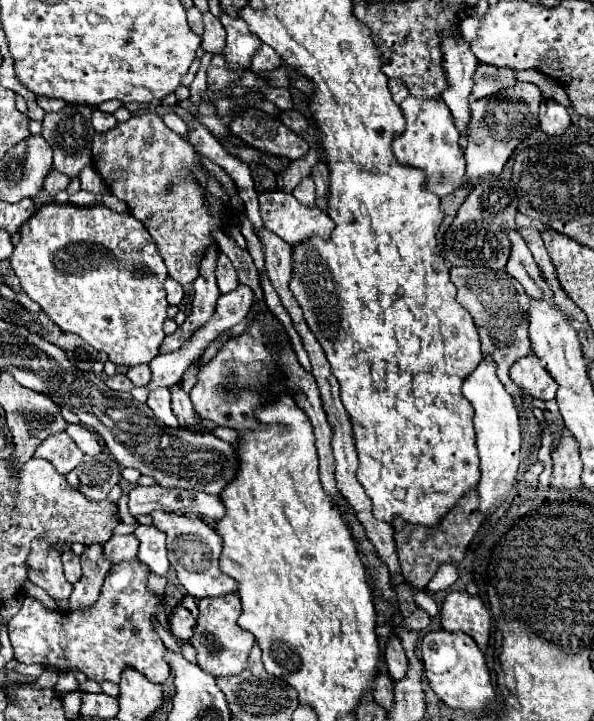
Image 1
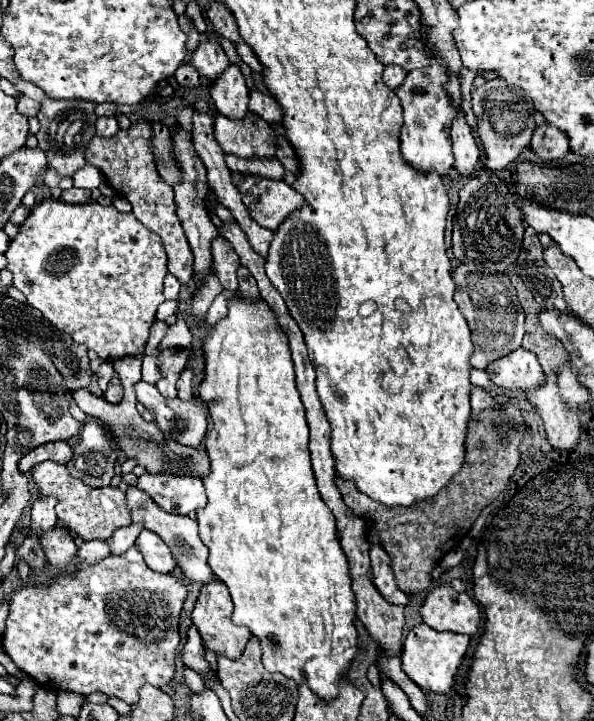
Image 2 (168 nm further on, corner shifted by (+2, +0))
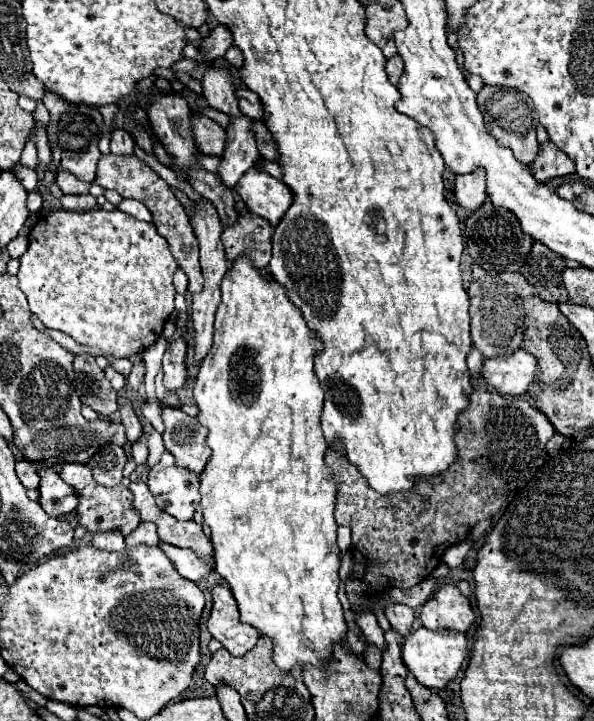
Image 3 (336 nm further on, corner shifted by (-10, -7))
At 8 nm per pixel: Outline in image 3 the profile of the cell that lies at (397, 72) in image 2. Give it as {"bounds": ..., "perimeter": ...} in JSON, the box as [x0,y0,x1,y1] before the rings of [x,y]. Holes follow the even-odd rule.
{"bounds":[386,55,404,85],"perimeter":[[[398,55],[386,59],[386,73],[388,73],[388,77],[390,77],[390,81],[394,85],[398,85],[398,81],[402,77],[402,71],[404,71],[404,63],[402,63],[402,59]]]}

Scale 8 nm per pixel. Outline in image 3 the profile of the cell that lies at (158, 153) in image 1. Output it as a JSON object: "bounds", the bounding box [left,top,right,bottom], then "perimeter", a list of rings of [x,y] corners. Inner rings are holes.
{"bounds":[94,155,202,293],"perimeter":[[[102,155],[102,159],[98,161],[98,173],[94,183],[98,183],[104,189],[114,189],[118,191],[122,197],[126,199],[136,199],[140,203],[144,203],[148,207],[148,211],[154,217],[154,227],[156,231],[166,239],[176,263],[184,269],[184,273],[190,279],[188,291],[190,293],[200,293],[202,291],[202,271],[200,271],[200,263],[198,263],[198,243],[196,243],[196,235],[192,231],[192,225],[188,221],[188,215],[184,211],[184,207],[180,205],[180,201],[174,197],[174,193],[170,191],[168,183],[162,181],[146,163],[142,163],[136,155],[130,157],[122,157],[122,155]]]}

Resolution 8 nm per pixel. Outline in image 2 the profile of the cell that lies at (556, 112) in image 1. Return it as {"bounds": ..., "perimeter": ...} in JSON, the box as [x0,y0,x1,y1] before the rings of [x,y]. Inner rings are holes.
{"bounds":[530,122,570,160],"perimeter":[[[548,122],[540,124],[534,130],[530,146],[542,160],[560,160],[570,150],[568,136],[564,136],[564,132],[560,132],[558,128],[552,128],[552,124]]]}

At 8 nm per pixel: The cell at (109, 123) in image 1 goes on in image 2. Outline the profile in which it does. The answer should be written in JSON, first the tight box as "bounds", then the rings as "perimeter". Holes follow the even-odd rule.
{"bounds":[96,116,118,138],"perimeter":[[[100,116],[96,120],[96,134],[98,136],[108,138],[108,136],[114,136],[116,132],[118,132],[118,122],[114,116]]]}

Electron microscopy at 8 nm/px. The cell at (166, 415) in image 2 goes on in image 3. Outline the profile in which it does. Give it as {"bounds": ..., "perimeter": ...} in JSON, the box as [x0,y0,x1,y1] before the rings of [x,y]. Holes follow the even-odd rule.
{"bounds":[162,407,210,475],"perimeter":[[[174,407],[162,409],[162,419],[166,425],[164,445],[174,455],[176,463],[196,475],[204,473],[204,467],[210,459],[206,445],[206,427],[198,423],[196,417],[190,417]]]}

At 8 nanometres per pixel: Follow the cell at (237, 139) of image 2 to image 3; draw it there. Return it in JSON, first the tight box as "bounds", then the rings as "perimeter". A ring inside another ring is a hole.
{"bounds":[192,113,226,157],"perimeter":[[[192,113],[192,135],[194,135],[196,147],[204,155],[216,155],[216,157],[220,157],[224,153],[226,131],[218,123],[210,121],[208,117]]]}

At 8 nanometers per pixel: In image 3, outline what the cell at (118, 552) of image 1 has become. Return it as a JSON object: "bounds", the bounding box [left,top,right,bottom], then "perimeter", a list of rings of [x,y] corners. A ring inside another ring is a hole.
{"bounds":[126,523,158,547],"perimeter":[[[140,523],[128,537],[126,537],[126,547],[136,547],[136,545],[158,545],[158,533],[154,523]]]}

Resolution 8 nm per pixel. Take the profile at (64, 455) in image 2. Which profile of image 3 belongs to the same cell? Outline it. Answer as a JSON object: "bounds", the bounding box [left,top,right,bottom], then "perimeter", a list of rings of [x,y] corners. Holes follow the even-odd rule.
{"bounds":[16,461,40,489],"perimeter":[[[18,461],[18,463],[16,463],[16,475],[18,475],[20,483],[22,483],[26,489],[38,489],[40,477],[38,477],[38,473],[34,471],[32,463],[26,463],[26,461]]]}

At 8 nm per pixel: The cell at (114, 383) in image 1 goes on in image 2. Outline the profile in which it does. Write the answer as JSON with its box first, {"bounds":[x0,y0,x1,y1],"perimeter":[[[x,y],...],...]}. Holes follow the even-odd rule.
{"bounds":[104,382,124,402],"perimeter":[[[114,382],[108,386],[108,390],[104,392],[104,398],[110,400],[110,402],[120,402],[124,396],[124,386],[120,382]]]}

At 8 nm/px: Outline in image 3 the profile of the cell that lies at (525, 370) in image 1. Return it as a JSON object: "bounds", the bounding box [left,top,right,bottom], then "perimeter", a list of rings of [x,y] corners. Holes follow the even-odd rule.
{"bounds":[482,349,536,395],"perimeter":[[[524,349],[498,359],[484,359],[482,379],[502,395],[524,395],[536,375],[536,359]]]}

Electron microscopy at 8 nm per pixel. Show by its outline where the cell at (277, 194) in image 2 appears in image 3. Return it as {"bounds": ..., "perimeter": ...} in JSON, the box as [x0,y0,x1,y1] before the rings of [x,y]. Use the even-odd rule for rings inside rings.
{"bounds":[236,167,292,225],"perimeter":[[[252,167],[242,175],[236,183],[236,191],[250,211],[268,219],[272,225],[280,221],[292,203],[292,191],[280,183],[280,179],[258,167]]]}

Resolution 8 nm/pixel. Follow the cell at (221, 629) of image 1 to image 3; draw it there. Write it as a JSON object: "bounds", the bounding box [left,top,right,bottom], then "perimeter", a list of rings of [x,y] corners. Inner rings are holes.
{"bounds":[208,585,260,657],"perimeter":[[[216,585],[212,589],[212,599],[214,605],[212,605],[212,615],[208,619],[210,635],[218,639],[224,645],[224,649],[228,649],[234,657],[242,657],[260,639],[258,629],[240,621],[238,607],[230,587]]]}

